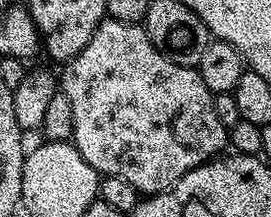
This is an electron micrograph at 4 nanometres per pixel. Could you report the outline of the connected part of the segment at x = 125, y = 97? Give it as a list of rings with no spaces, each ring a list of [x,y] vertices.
[[[107,18],[99,25],[97,32],[93,32],[93,40],[89,40],[89,44],[85,44],[85,48],[81,48],[81,52],[77,52],[77,56],[66,63],[62,70],[61,93],[69,96],[69,105],[73,108],[71,138],[77,152],[81,152],[85,164],[92,166],[99,175],[121,176],[121,180],[129,180],[129,184],[133,184],[133,188],[139,191],[140,195],[150,196],[159,194],[162,190],[171,189],[173,184],[177,184],[177,180],[181,180],[181,176],[185,176],[193,168],[197,168],[202,162],[209,162],[212,158],[222,155],[224,153],[223,145],[225,147],[228,145],[229,131],[223,127],[221,120],[217,120],[215,95],[211,93],[209,88],[205,88],[205,80],[201,80],[198,69],[193,66],[173,64],[173,60],[164,56],[155,47],[153,40],[149,40],[147,31],[142,25],[133,22],[118,22]]]

